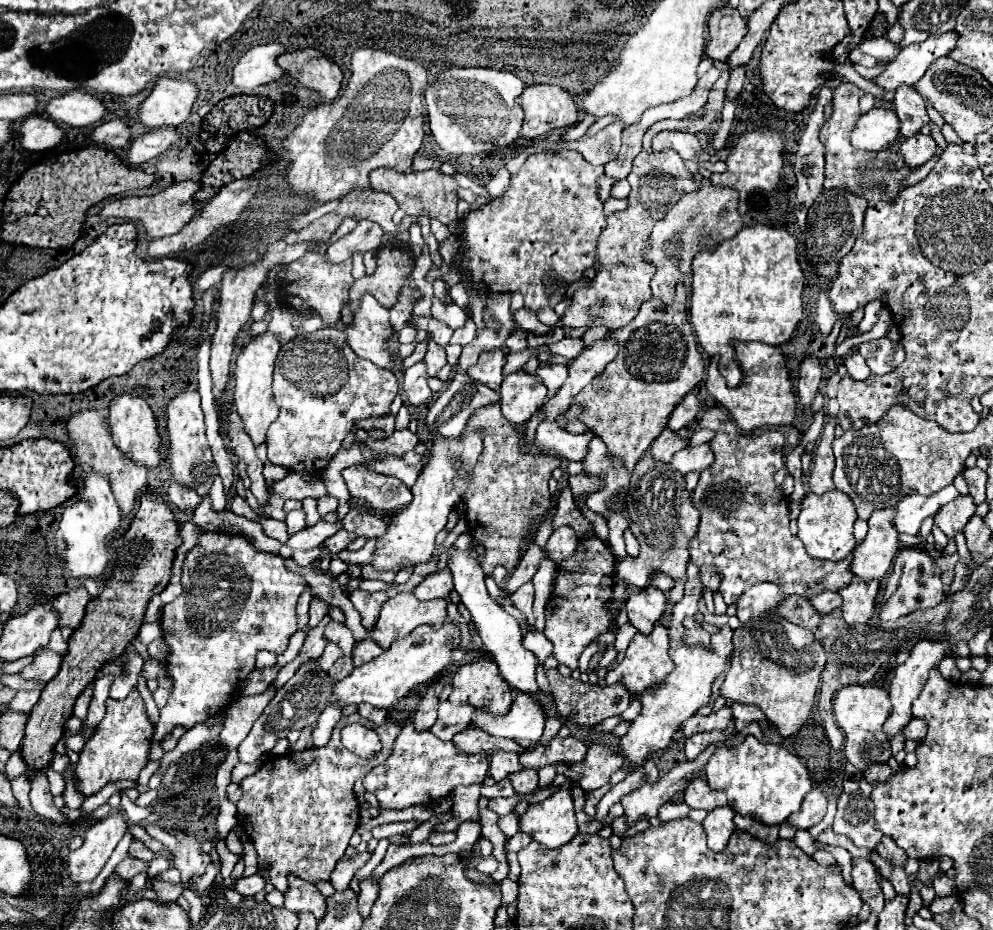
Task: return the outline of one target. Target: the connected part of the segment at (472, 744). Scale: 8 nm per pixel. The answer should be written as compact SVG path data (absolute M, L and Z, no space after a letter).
M466 728L464 732L458 732L452 738L452 744L456 746L456 750L464 752L464 754L478 754L478 752L486 752L492 754L494 750L514 750L514 752L522 752L522 748L508 738L496 738L488 732L482 732L478 728Z

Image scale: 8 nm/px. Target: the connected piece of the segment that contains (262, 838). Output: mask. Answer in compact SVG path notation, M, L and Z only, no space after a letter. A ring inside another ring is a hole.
M354 712L336 724L326 746L268 758L252 776L240 782L242 798L236 802L238 824L254 842L258 862L268 862L272 866L264 876L268 876L280 892L286 892L288 888L286 874L296 874L308 882L330 880L328 876L334 870L334 864L348 848L352 834L360 824L360 804L352 786L358 778L386 760L400 728L402 726L396 720L376 726ZM352 722L372 728L380 736L384 746L382 752L374 754L374 758L360 758L346 750L340 742L340 730Z

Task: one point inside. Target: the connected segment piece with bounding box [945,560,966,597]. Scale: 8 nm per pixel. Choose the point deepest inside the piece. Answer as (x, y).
(958, 582)

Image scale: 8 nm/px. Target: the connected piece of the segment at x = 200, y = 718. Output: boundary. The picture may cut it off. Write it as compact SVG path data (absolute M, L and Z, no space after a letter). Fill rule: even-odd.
M204 532L196 546L186 554L186 560L182 564L182 592L174 602L166 604L164 610L162 610L162 618L160 618L160 628L164 632L164 644L168 646L168 674L172 678L172 692L168 696L167 704L160 710L160 716L158 724L154 726L154 742L160 742L164 736L168 736L176 726L184 726L184 728L192 728L196 722L204 722L206 718L226 710L238 696L240 696L240 686L244 682L244 678L254 670L254 664L256 664L256 652L258 650L270 650L274 654L282 654L288 646L288 640L290 636L298 630L298 616L296 616L296 602L298 602L298 596L302 594L304 590L304 578L298 578L296 574L290 574L286 568L284 568L284 560L276 554L268 554L268 552L262 552L262 550L256 550L246 538L242 536L230 536L230 534L222 534L222 532ZM198 578L216 578L216 586L204 586Z

